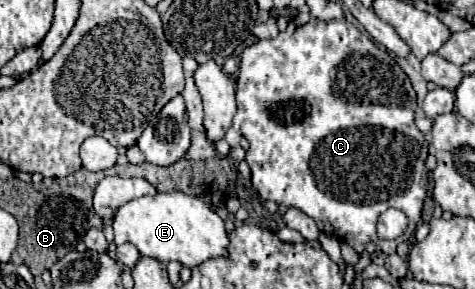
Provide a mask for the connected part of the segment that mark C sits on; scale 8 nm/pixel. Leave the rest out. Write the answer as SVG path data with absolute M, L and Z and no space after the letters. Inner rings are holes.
M310 18L306 24L294 24L294 20L292 20L290 26L284 32L280 32L276 38L258 40L254 46L250 46L242 52L242 62L240 62L240 70L238 70L238 78L236 78L236 100L238 100L238 112L234 118L234 126L238 126L242 136L250 142L250 148L246 150L246 162L252 170L252 186L256 188L256 192L262 200L274 200L278 204L286 204L288 208L302 210L304 214L314 218L314 222L318 224L318 228L324 234L332 234L334 238L350 244L356 252L364 252L368 242L378 242L378 246L382 248L384 254L394 254L396 246L400 242L408 242L408 238L414 234L414 230L420 222L422 206L424 206L426 192L428 192L430 172L426 168L426 156L428 156L430 144L428 144L426 136L414 124L416 92L412 90L412 84L410 84L408 76L404 74L404 70L396 64L396 60L386 50L380 50L370 38L362 36L360 30L356 26L352 26L350 22L346 22L344 18L330 20L330 22ZM404 136L410 138L410 146L402 144ZM388 208L402 210L408 216L408 228L400 238L380 242L376 236L376 222L378 222L378 216Z

